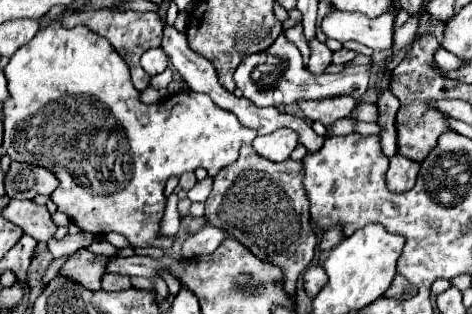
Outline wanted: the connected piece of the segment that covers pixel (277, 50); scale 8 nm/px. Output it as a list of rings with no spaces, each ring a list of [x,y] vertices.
[[[284,34],[276,38],[276,42],[258,54],[250,54],[242,58],[234,72],[236,88],[242,92],[244,98],[248,98],[256,106],[280,106],[280,104],[294,104],[300,100],[322,100],[322,98],[334,98],[334,96],[352,96],[360,98],[368,88],[370,78],[370,66],[348,66],[338,74],[312,74],[304,62],[302,54],[296,48],[294,42],[290,42]]]

